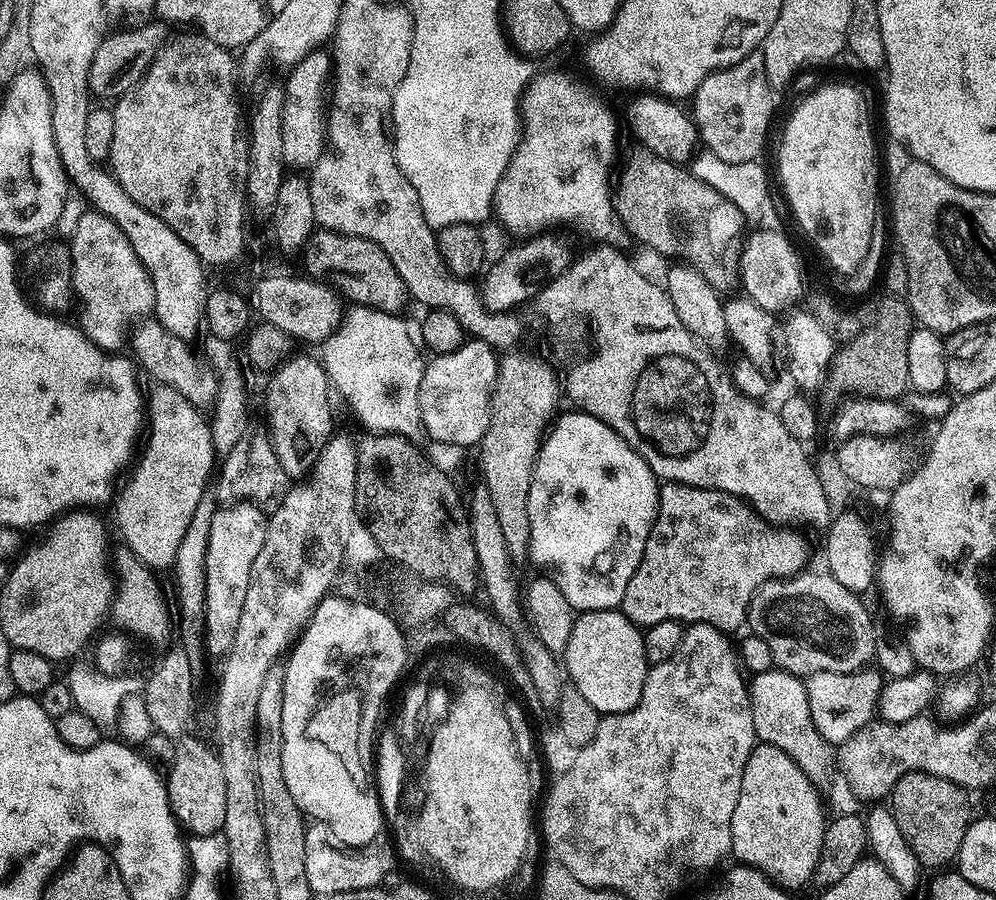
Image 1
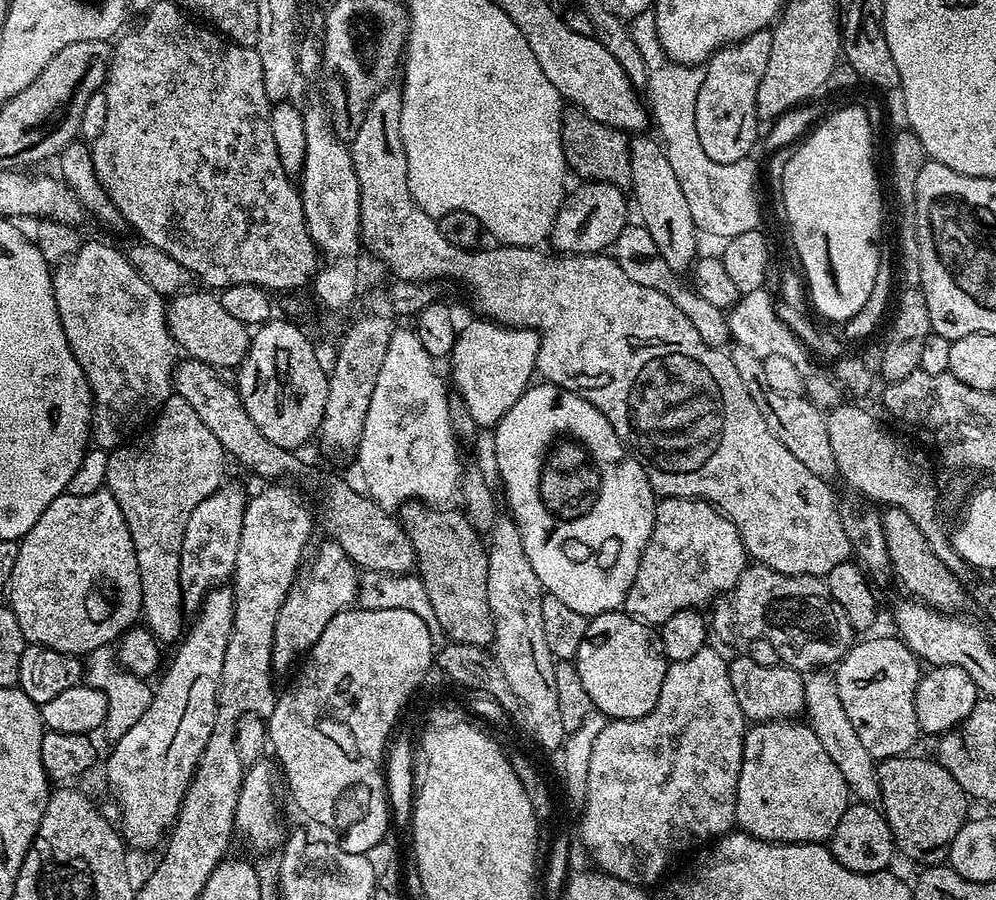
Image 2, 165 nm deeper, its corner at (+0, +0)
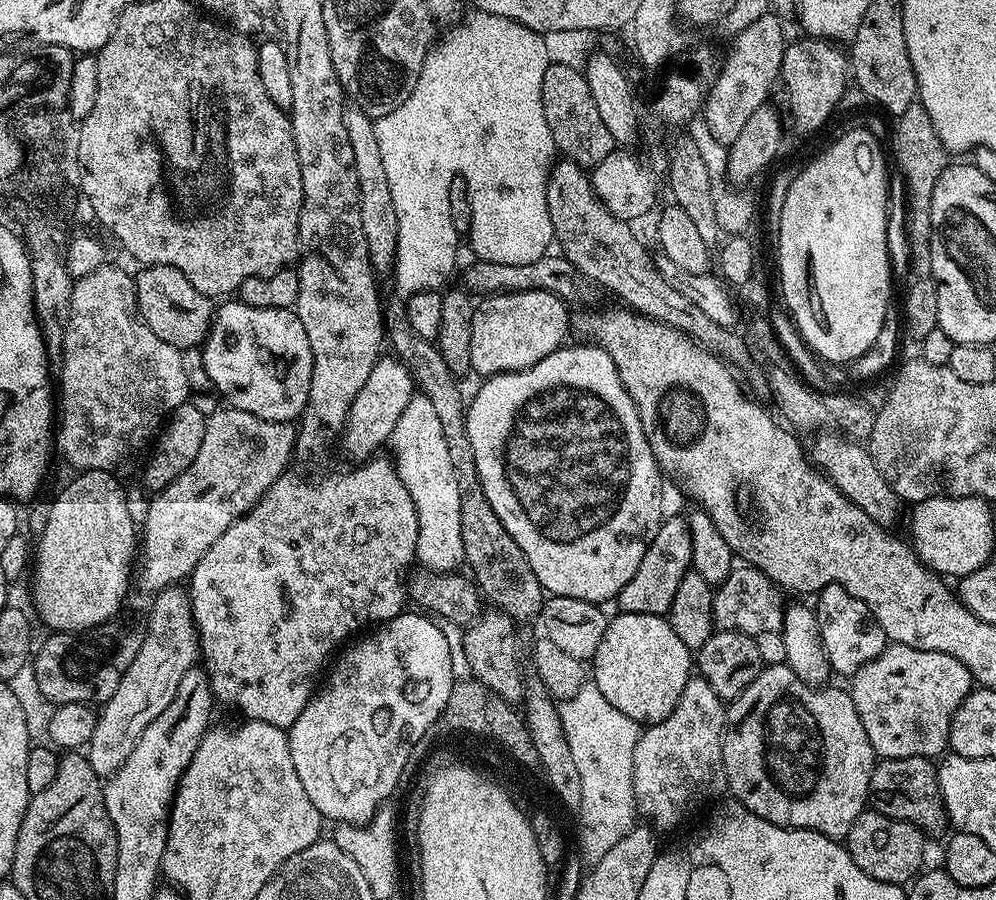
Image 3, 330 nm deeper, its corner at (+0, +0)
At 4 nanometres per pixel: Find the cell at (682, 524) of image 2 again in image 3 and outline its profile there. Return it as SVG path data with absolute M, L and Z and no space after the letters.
M672 516L663 521L648 544L646 554L642 554L642 562L638 562L638 570L634 570L634 578L622 586L616 595L615 607L620 612L630 614L654 614L664 616L670 610L670 602L674 602L674 593L678 591L678 582L690 571L692 566L692 543L687 519Z

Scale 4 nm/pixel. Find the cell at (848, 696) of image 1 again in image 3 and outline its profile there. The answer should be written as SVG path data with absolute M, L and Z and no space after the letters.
M889 643L882 650L882 654L878 654L878 658L866 662L866 666L858 669L850 678L850 684L850 695L858 710L858 718L862 718L862 726L866 726L866 738L870 738L870 746L877 757L885 760L915 756L943 757L948 748L950 722L958 706L962 706L962 702L974 687L970 670L966 670L966 666L958 662L958 658L893 643Z

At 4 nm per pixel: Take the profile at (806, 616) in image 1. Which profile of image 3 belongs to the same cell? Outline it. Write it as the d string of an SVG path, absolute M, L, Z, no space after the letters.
M751 566L733 567L732 573L722 583L715 585L712 593L712 623L719 631L741 632L753 638L762 634L762 630L779 632L784 626L786 600L783 598L781 589L765 572L759 572Z

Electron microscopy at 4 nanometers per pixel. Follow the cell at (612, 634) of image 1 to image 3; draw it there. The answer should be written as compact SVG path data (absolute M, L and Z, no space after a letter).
M620 612L613 615L606 626L606 634L602 634L602 642L598 642L598 650L590 661L590 680L602 690L602 698L614 706L614 710L622 710L626 718L634 718L641 726L662 722L678 706L678 698L682 698L682 690L686 690L686 682L694 675L694 652L674 634L670 622L664 616L654 614L630 614Z

